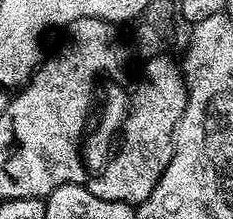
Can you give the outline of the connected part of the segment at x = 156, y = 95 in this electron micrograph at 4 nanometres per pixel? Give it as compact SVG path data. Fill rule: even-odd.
M162 52L144 63L141 83L131 94L129 116L121 126L119 145L100 174L88 179L89 191L99 196L99 200L143 203L147 196L151 196L155 184L159 184L167 164L171 164L173 137L177 135L177 125L185 111L189 92L185 88L180 65L167 55Z

